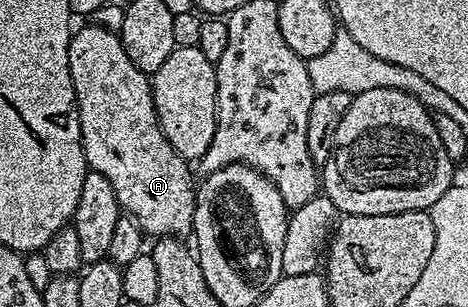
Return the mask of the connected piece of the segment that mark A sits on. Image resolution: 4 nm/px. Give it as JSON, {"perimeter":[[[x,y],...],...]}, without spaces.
{"perimeter":[[[94,22],[87,23],[84,28],[76,27],[72,31],[69,46],[69,74],[73,78],[87,167],[97,174],[105,174],[105,178],[111,180],[120,209],[134,219],[148,237],[190,237],[193,232],[197,184],[191,181],[188,161],[177,154],[161,130],[148,73],[133,66],[129,54],[125,54],[125,46],[118,32],[105,30]]]}

